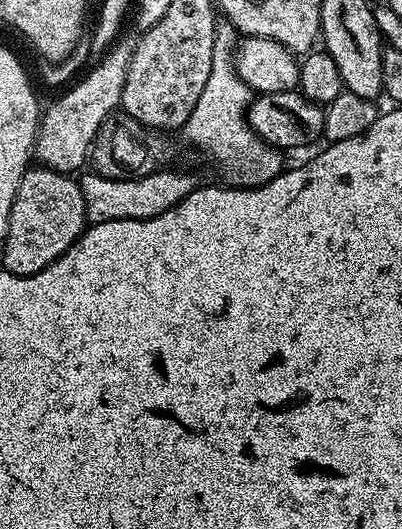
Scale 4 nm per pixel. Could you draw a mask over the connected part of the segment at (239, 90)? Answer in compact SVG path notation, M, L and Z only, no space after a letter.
M217 25L210 80L206 80L206 88L202 88L202 96L198 96L198 104L194 104L194 112L190 112L190 120L186 120L182 134L188 137L190 145L197 146L206 157L216 161L227 185L237 188L264 186L281 174L282 154L260 139L248 124L246 111L254 99L254 92L236 71L234 43L237 38L237 31L231 25Z

